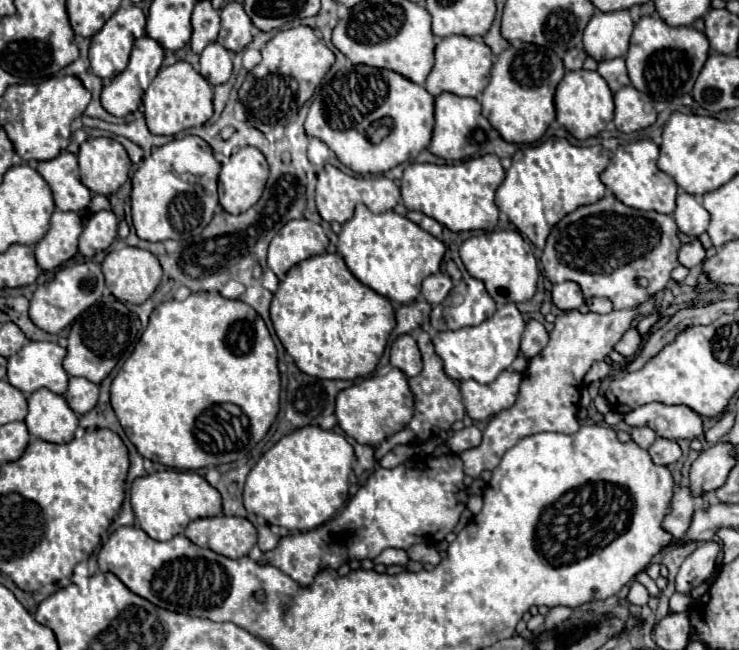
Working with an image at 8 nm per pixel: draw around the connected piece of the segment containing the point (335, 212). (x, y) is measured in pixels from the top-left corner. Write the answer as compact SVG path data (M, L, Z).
M325 165L319 175L317 175L317 195L315 195L315 203L317 203L317 211L323 217L323 221L337 221L337 223L347 223L353 217L353 209L357 203L363 203L365 207L369 207L373 213L383 213L383 211L391 211L401 199L399 187L395 185L395 181L379 175L379 177L353 177L347 173L341 173L337 167L333 165Z

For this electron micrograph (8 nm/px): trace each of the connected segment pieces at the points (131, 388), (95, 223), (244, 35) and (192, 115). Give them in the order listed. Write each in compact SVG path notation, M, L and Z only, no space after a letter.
M191 293L185 301L165 301L157 305L149 317L149 325L143 331L137 347L133 349L131 357L123 363L119 373L115 375L111 383L111 405L113 411L129 437L129 441L137 447L137 451L155 463L163 463L167 467L175 469L201 469L207 465L221 465L221 463L231 463L237 459L243 459L269 431L271 423L275 421L279 413L279 391L281 391L281 379L279 379L279 369L277 369L277 349L275 343L263 323L263 319L257 315L257 311L241 301L233 299L223 299L219 293Z
M113 211L93 213L87 227L79 237L79 253L83 257L93 257L105 251L117 237L117 217Z
M227 3L219 13L221 13L221 31L219 31L217 41L225 49L235 51L235 53L245 49L253 39L253 35L251 35L253 23L247 17L247 13L243 11L243 5Z
M177 61L175 65L159 69L157 77L145 91L143 97L145 121L153 135L177 135L185 129L203 125L213 115L213 91L211 85L201 77L189 63Z

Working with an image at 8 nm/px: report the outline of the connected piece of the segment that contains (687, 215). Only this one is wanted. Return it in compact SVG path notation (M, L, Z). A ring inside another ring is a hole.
M679 189L673 219L679 231L683 231L685 235L699 237L709 225L709 211L701 205L701 201L695 195Z

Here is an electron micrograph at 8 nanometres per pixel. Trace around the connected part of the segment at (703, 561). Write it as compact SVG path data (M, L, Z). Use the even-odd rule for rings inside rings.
M707 541L703 545L699 545L681 565L677 579L675 579L675 587L677 593L689 595L691 589L699 587L701 583L705 583L717 565L717 553L719 553L719 545L713 541Z

